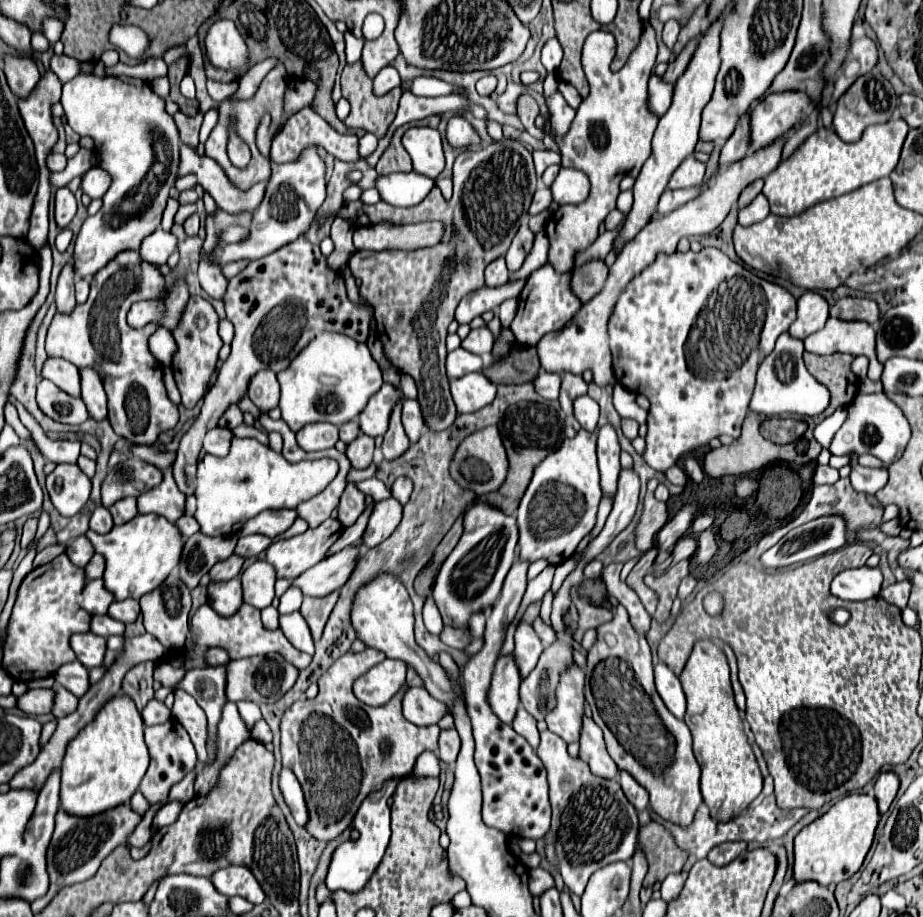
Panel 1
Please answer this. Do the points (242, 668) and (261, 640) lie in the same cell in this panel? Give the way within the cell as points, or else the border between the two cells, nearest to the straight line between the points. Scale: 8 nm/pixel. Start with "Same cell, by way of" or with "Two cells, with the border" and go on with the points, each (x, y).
Two cells, with the border (230, 660), (244, 659), (260, 654), (278, 653), (283, 654), (300, 672)

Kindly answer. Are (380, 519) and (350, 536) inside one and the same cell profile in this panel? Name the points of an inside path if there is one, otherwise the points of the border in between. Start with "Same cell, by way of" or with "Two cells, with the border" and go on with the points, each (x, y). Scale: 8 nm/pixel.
Two cells, with the border (362, 540), (363, 533), (367, 528), (373, 507), (375, 506), (375, 502)

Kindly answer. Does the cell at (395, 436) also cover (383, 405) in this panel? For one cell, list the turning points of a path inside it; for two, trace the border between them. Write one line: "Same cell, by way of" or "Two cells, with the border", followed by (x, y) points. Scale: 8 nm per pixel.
Two cells, with the border (384, 436), (387, 434), (387, 431), (389, 430), (390, 418), (393, 409), (398, 404), (401, 403)

